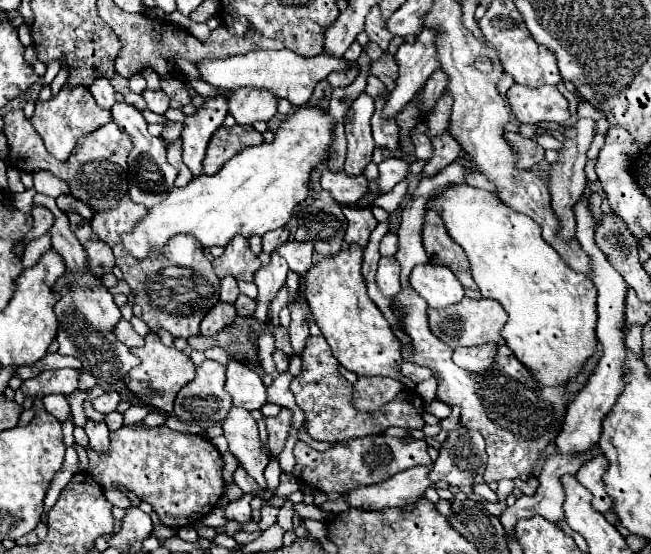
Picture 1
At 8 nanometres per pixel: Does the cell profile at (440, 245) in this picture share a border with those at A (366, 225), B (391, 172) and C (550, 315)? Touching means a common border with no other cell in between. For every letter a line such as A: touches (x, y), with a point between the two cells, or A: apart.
A: apart
B: apart
C: touches (458, 244)

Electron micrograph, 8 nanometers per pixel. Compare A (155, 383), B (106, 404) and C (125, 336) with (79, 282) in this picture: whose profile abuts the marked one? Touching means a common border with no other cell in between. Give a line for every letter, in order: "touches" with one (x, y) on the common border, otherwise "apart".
A: touches (131, 368)
B: touches (113, 390)
C: touches (116, 337)

